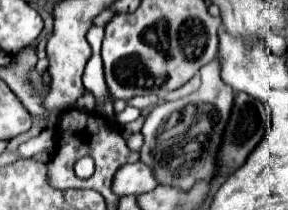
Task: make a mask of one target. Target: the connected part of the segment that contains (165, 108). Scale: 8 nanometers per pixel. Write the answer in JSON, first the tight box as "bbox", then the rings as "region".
{"bbox":[141,58,233,190],"region":[[[219,58],[203,66],[199,74],[203,82],[197,92],[175,102],[157,104],[145,118],[141,160],[153,166],[159,184],[173,184],[187,190],[197,178],[209,178],[213,174],[213,158],[217,158],[221,130],[225,128],[225,118],[229,118],[229,106],[233,106],[233,90],[223,86],[219,78]]]}

